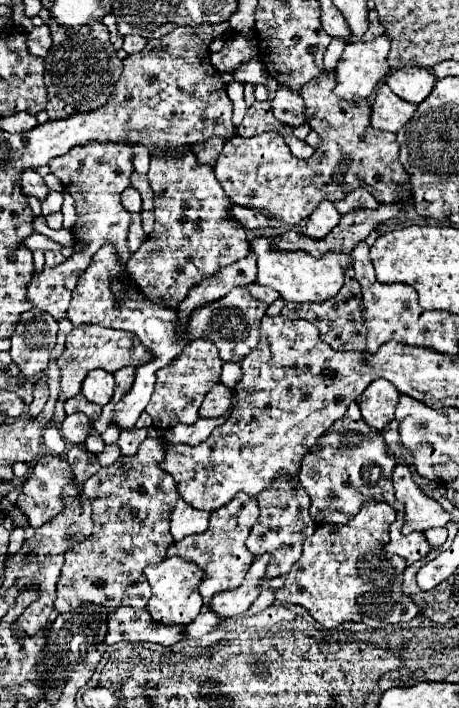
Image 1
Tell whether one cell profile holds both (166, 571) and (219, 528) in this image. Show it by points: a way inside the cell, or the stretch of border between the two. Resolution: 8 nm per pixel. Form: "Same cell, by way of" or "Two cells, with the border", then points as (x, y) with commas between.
Two cells, with the border (167, 558), (180, 556), (188, 561), (193, 561), (204, 570), (204, 578), (199, 585), (199, 593), (203, 599), (203, 611)

